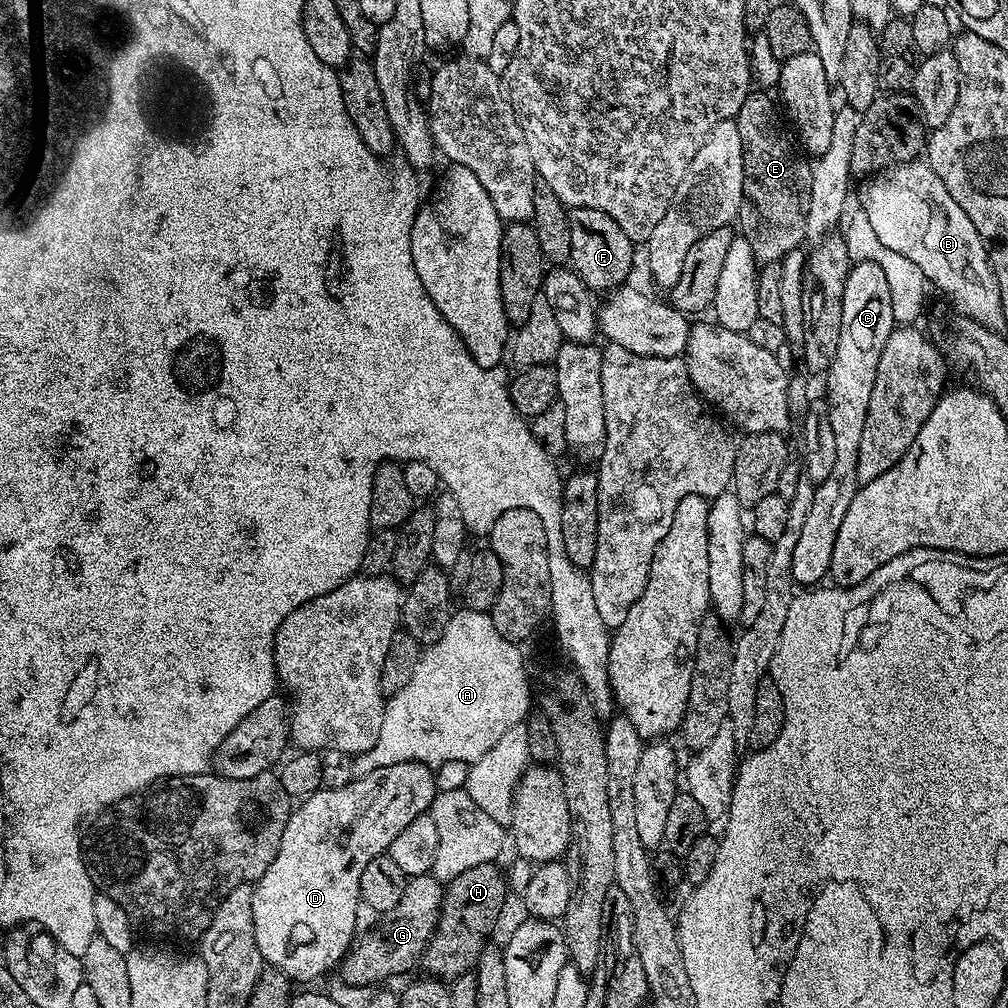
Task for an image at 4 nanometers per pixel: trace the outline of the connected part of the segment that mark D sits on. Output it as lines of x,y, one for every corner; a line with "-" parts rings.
394,762
385,768
375,768
369,772
357,775
355,780
351,780
346,786
337,788
321,787
319,792
313,796
305,796
293,807
292,814
286,822
286,830
282,830
282,846
278,846
278,854
274,862
270,862
270,870
262,874
262,878
256,881
252,893
254,902
254,938
258,942
258,950
262,954
265,965
282,970
293,982
299,980
316,980
323,972
328,972
337,967
348,954
348,949
353,947
354,937
357,935
356,915
358,906
362,903
360,898
360,883
362,882
362,870
366,870
366,862
375,856
383,856
388,848
414,822
414,818
425,815
432,807
432,800
437,794
435,784
436,773
431,767
422,762

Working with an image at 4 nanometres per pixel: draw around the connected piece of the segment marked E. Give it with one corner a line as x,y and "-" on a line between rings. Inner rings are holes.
756,90
744,96
742,108
734,118
738,132
742,135
743,148
743,201
740,204
737,223
740,224
742,239
750,245
757,265
763,266
772,261
783,261
785,254
801,247
806,237
806,218
810,204
811,161
802,151
799,141
789,128
781,107
775,97
770,97
764,90

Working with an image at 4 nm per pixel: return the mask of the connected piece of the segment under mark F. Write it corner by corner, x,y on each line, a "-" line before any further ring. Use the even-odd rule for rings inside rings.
568,208
568,221
572,271
578,273
582,282
586,282
586,286
596,294
623,285
627,281
624,279
632,272
634,242
624,233
622,226
618,226
610,214
593,208

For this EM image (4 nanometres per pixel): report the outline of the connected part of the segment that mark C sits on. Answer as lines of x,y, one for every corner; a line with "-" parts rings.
869,260
853,263
848,269
846,290
842,294
842,330
838,334
838,354
834,354
834,362
828,367
828,392
826,399
830,426
834,430
835,461
834,470
830,470
830,478
815,485
814,502
810,502
810,510
806,514
806,522
802,522
802,534
798,534
798,542
794,546
792,559
792,579
800,586
816,586
820,580
829,575
830,558
834,554
834,541
838,539
838,529
842,527
842,518
846,518
846,510
850,510
850,502
854,502
856,489
860,487
858,478
858,444
862,439
862,428
866,421
866,410
869,409
870,394
873,393
874,380
878,375
878,362
882,348
886,344
892,330
897,327
890,298
890,282
886,282
886,274
882,274
882,266

